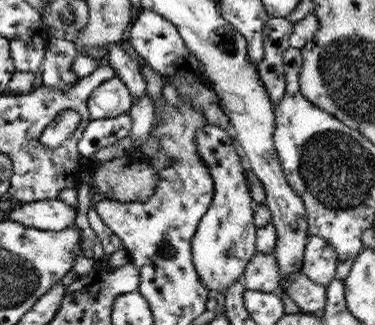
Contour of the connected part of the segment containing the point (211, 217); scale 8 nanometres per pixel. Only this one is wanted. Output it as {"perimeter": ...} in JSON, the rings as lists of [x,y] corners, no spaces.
{"perimeter":[[[207,123],[195,133],[195,144],[200,156],[209,168],[213,180],[217,180],[217,200],[199,221],[192,238],[192,261],[197,274],[211,296],[224,292],[243,277],[249,260],[255,254],[255,228],[251,212],[251,193],[247,184],[246,164],[243,162],[238,142],[223,128]]]}

